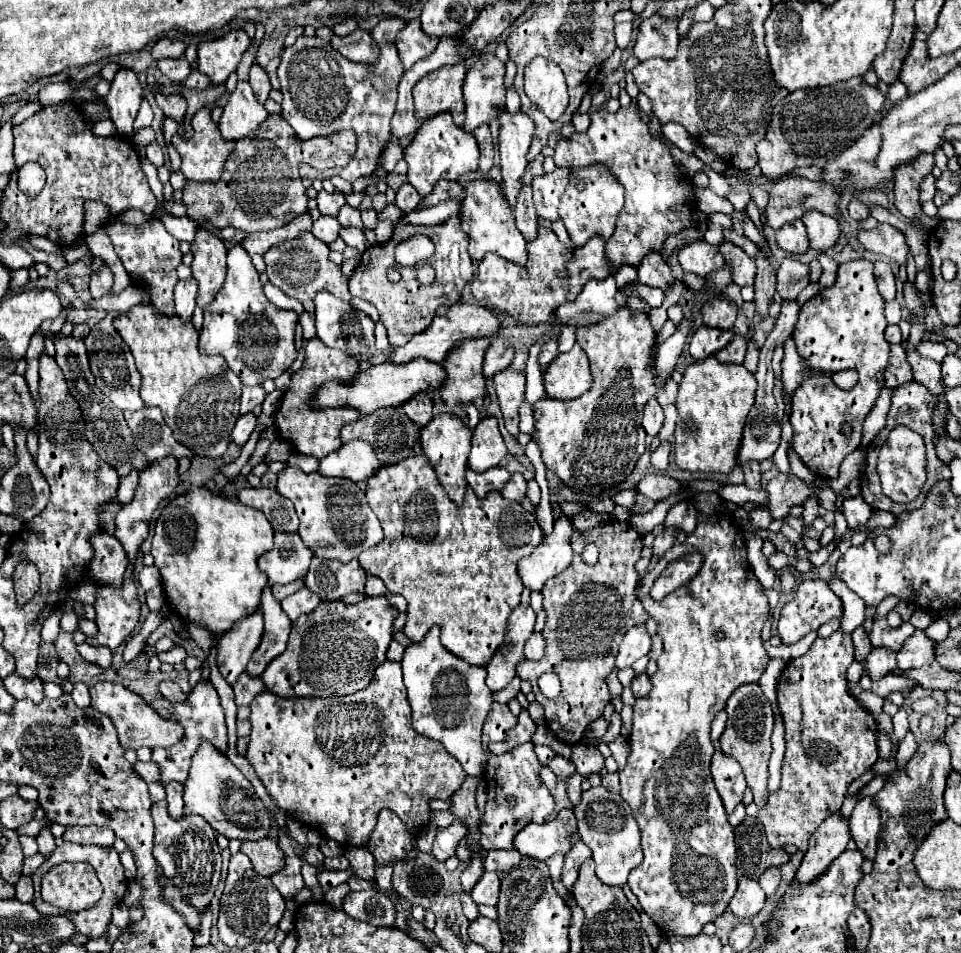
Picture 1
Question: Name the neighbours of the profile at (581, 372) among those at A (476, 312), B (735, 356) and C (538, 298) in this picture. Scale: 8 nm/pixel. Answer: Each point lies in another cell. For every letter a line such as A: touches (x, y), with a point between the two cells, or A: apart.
A: apart
B: apart
C: apart

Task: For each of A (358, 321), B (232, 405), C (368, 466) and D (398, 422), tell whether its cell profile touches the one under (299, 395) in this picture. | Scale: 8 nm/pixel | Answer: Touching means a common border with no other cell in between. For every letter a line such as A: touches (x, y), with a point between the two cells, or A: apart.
A: touches (336, 348)
B: apart
C: touches (331, 451)
D: touches (346, 424)

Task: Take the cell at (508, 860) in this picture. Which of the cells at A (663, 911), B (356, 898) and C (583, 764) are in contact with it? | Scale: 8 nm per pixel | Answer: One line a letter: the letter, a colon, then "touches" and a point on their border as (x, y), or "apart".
A: apart
B: apart
C: apart

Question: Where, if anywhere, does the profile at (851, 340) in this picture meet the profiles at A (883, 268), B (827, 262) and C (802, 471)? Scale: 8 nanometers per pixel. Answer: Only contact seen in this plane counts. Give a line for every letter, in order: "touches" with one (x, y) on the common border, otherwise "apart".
A: touches (876, 282)
B: touches (835, 279)
C: touches (803, 462)

